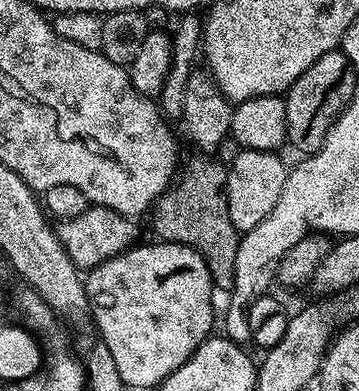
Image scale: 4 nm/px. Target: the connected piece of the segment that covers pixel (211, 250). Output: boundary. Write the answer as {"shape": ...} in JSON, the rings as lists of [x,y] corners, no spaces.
{"shape":[[[201,156],[198,162],[184,163],[183,173],[174,181],[168,190],[164,190],[151,207],[153,230],[162,242],[174,242],[180,246],[189,246],[207,264],[209,274],[213,278],[214,287],[234,285],[238,281],[235,276],[235,252],[239,252],[241,234],[233,227],[229,213],[225,207],[225,175],[227,166],[218,160],[208,162],[208,157]]]}

